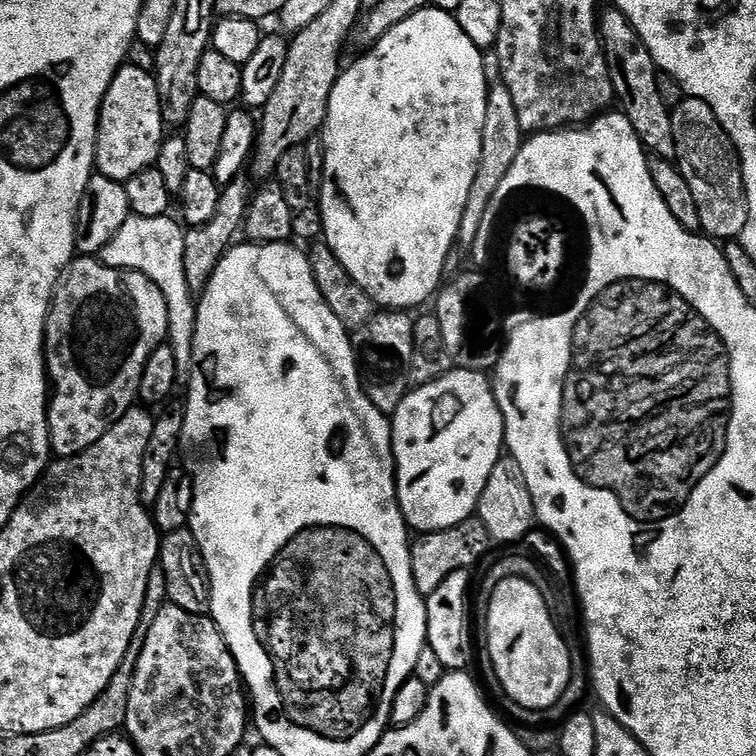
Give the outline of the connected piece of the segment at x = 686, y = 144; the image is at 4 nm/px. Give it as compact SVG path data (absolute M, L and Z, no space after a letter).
M686 98L680 105L671 109L672 129L674 130L674 146L676 147L675 163L681 174L686 178L690 191L694 193L694 202L698 202L698 218L700 219L700 232L703 235L717 241L727 242L735 240L746 230L746 218L748 217L748 199L744 189L744 175L740 165L740 155L722 122L706 106L706 102Z

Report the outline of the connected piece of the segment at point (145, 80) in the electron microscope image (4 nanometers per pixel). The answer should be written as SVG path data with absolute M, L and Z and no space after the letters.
M125 63L116 72L114 82L110 82L110 90L106 90L106 98L100 107L95 171L121 182L134 178L134 174L155 165L165 139L166 125L162 118L155 75Z

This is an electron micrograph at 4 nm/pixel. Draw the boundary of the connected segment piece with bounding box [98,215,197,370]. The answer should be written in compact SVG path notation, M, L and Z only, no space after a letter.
M131 215L127 222L110 238L110 242L99 252L100 263L111 268L125 268L131 272L140 272L162 294L168 303L168 340L174 350L174 358L180 370L187 369L192 362L192 343L196 329L196 305L194 294L186 282L184 269L184 234L185 229L168 216L142 218Z

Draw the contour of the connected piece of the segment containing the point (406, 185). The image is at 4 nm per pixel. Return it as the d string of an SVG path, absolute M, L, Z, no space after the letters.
M429 6L414 13L410 18L406 18L406 22L398 22L398 26L394 26L394 30L390 30L381 40L377 40L371 45L370 50L361 60L356 60L352 65L345 67L340 73L340 77L336 79L334 90L330 94L330 102L328 103L328 116L324 119L324 127L322 129L322 137L324 140L325 166L324 180L318 189L318 203L320 213L324 219L324 235L323 243L330 246L330 250L334 250L334 254L338 254L338 262L342 262L342 266L346 266L346 270L350 274L350 278L354 278L354 282L358 282L358 286L362 286L362 290L366 290L366 294L371 298L373 305L379 306L384 310L413 310L419 304L424 304L435 297L438 289L443 281L443 267L446 263L446 254L449 254L452 247L458 244L460 235L460 223L462 222L462 214L466 210L466 198L470 198L470 186L474 186L474 174L478 174L478 162L482 154L482 122L486 122L486 98L490 81L484 73L484 52L478 46L474 46L474 42L470 42L470 38L466 38L466 30L462 30L462 26L456 21L455 15L451 12L443 12L441 8Z

